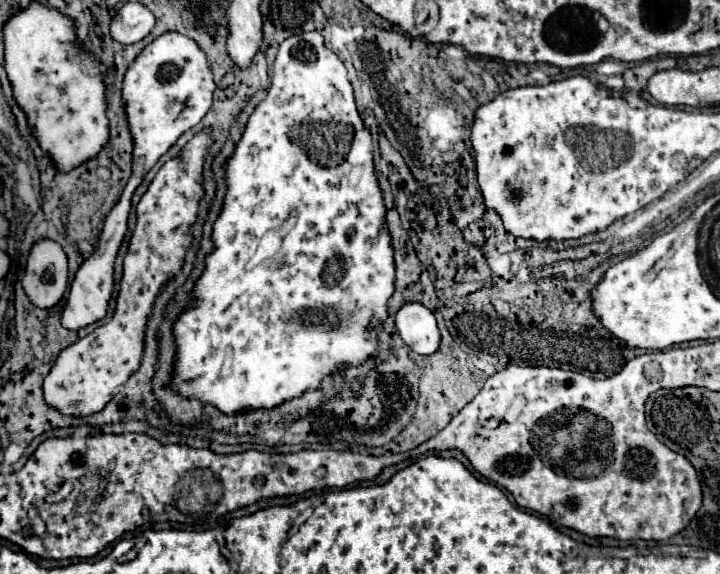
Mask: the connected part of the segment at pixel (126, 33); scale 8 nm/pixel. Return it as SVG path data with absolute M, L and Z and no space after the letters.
M128 2L112 18L110 36L120 44L134 44L148 36L152 28L154 28L152 12L138 2Z

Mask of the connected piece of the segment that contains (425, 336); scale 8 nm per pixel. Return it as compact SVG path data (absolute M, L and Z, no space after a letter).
M414 302L404 304L396 314L396 330L400 338L422 356L430 356L440 348L440 330L436 316L426 306Z

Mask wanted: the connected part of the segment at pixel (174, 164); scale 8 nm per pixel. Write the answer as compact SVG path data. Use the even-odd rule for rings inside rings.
M210 132L196 134L174 160L168 160L136 206L136 228L132 232L128 252L124 256L124 276L116 298L116 310L110 322L64 348L48 376L44 378L44 400L60 414L84 418L100 412L132 372L138 370L142 358L142 340L146 318L162 282L174 276L190 246L190 226L196 220L198 200L202 198L202 164L206 148L212 144Z

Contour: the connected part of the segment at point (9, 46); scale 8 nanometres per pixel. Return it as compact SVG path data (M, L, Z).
M30 4L30 8L18 12L18 16L12 16L6 22L4 56L16 102L24 108L42 150L50 154L60 170L70 170L88 162L90 156L94 156L94 152L98 152L98 148L102 148L102 144L108 140L106 98L102 84L102 64L98 64L94 56L86 56L86 52L80 50L74 36L74 22L62 16L58 10L42 8L42 4Z

